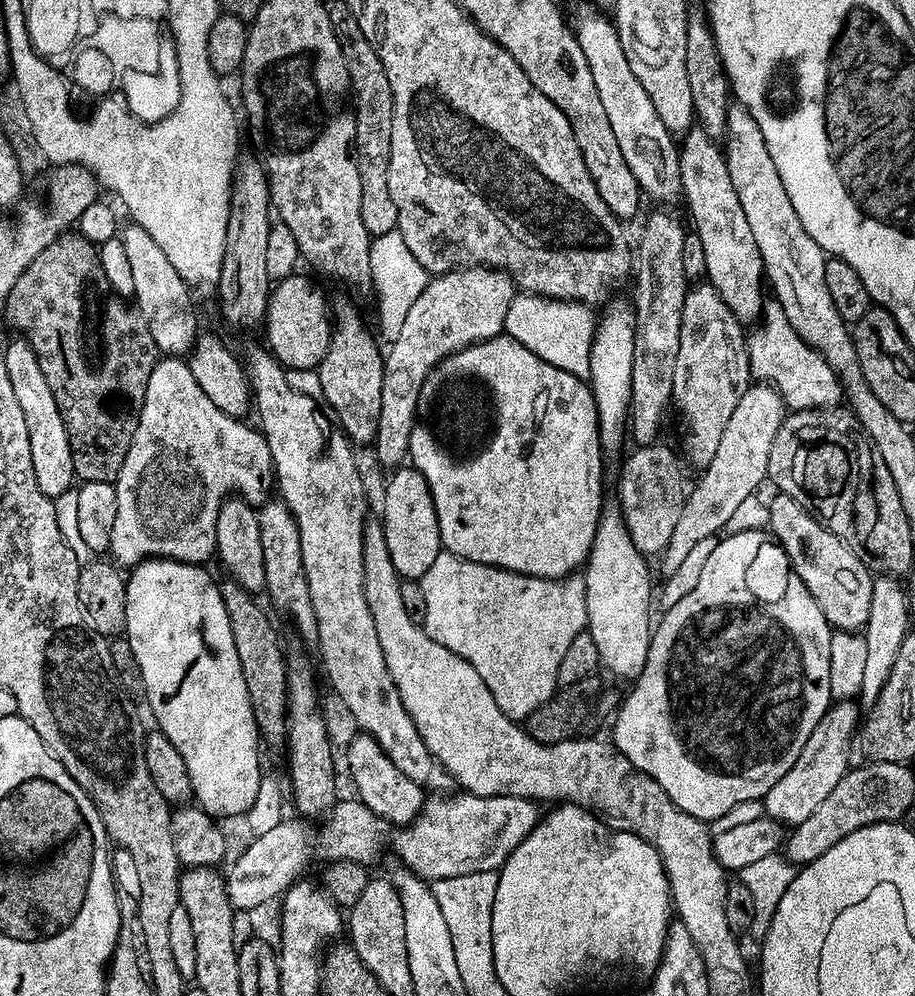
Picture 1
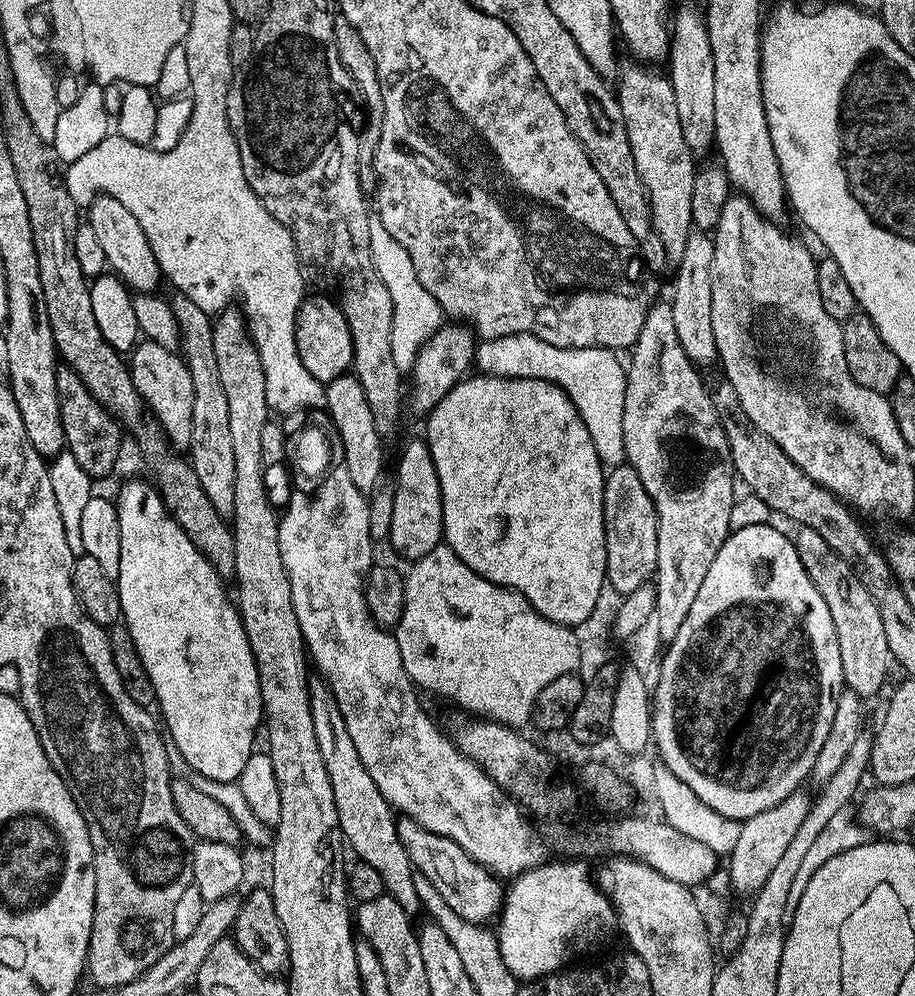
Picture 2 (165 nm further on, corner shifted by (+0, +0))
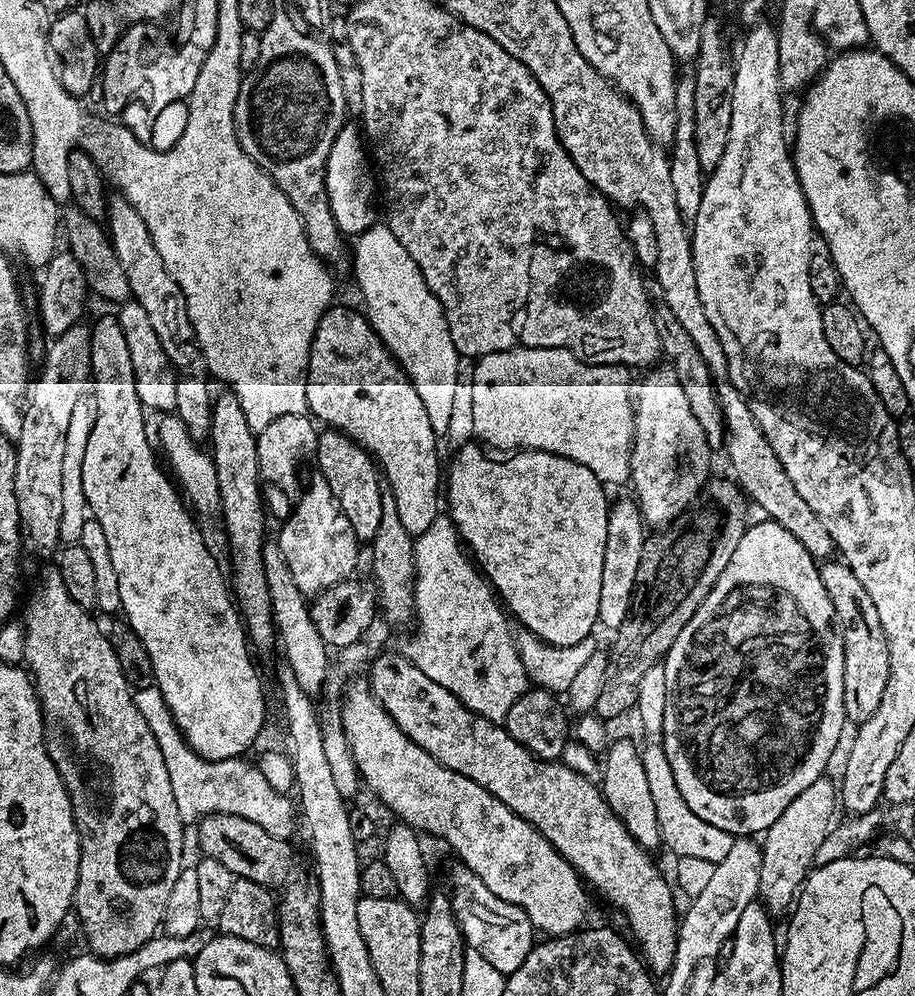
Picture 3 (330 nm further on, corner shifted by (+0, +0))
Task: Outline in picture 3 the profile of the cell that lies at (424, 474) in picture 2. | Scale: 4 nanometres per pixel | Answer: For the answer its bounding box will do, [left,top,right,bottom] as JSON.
[306,306,442,538]

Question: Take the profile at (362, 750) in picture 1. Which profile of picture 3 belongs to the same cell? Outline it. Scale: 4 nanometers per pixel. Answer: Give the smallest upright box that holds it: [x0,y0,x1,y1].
[448,863,534,977]

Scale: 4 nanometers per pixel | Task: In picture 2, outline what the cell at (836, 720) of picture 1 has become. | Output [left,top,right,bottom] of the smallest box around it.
[726,795,809,890]

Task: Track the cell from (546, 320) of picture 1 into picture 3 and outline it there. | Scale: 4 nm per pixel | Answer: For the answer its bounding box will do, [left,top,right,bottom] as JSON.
[474,348,634,486]

